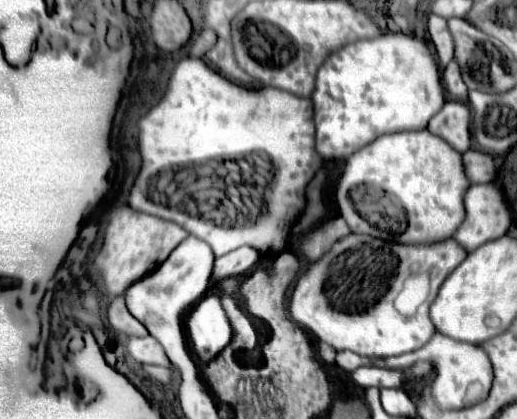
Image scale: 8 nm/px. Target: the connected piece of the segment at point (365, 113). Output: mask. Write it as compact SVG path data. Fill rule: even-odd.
M387 32L379 38L359 40L333 52L317 72L317 88L311 100L315 108L317 152L325 160L343 160L351 156L351 152L367 146L367 142L379 138L381 134L423 130L429 124L431 116L435 116L435 112L443 108L445 94L441 86L439 66L427 44L407 34Z

